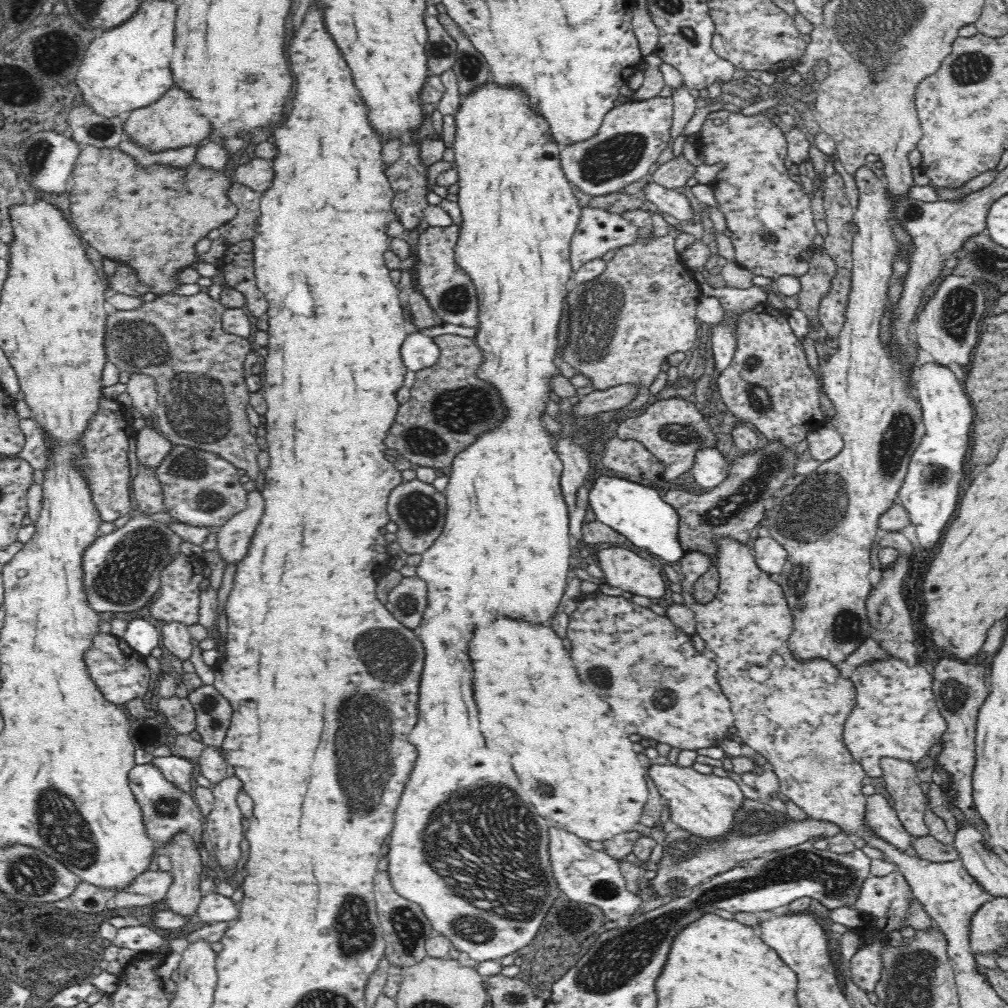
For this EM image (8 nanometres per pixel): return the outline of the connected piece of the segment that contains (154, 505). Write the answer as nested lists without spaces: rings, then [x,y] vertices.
[[[138,462],[137,474],[131,479],[138,509],[146,514],[165,511],[163,506],[163,488],[154,468],[148,468]]]

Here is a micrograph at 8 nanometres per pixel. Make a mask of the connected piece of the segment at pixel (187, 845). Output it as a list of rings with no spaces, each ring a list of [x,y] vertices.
[[[180,834],[180,836],[174,836],[172,844],[155,849],[156,855],[166,855],[171,860],[172,884],[165,894],[165,904],[172,909],[172,912],[186,919],[184,933],[201,925],[197,917],[194,916],[204,895],[200,891],[200,882],[202,881],[200,874],[202,874],[203,864],[200,861],[200,853],[194,845],[195,843],[188,834]]]

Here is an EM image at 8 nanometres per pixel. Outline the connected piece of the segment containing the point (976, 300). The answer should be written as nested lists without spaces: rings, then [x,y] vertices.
[[[947,275],[934,294],[924,303],[916,320],[916,336],[920,350],[925,351],[934,363],[948,366],[957,362],[968,366],[978,342],[978,322],[986,310],[986,298],[982,288],[973,284],[969,277]]]

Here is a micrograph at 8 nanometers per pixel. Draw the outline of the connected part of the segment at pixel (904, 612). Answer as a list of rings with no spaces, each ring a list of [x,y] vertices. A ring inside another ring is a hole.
[[[899,552],[899,557],[893,564],[887,568],[882,568],[882,578],[872,586],[870,595],[866,600],[866,610],[868,621],[871,627],[870,639],[874,639],[888,656],[896,659],[896,652],[900,645],[905,642],[914,642],[916,634],[914,634],[914,626],[912,626],[912,618],[910,610],[902,596],[902,585],[904,576],[909,571],[910,557],[902,555]]]

